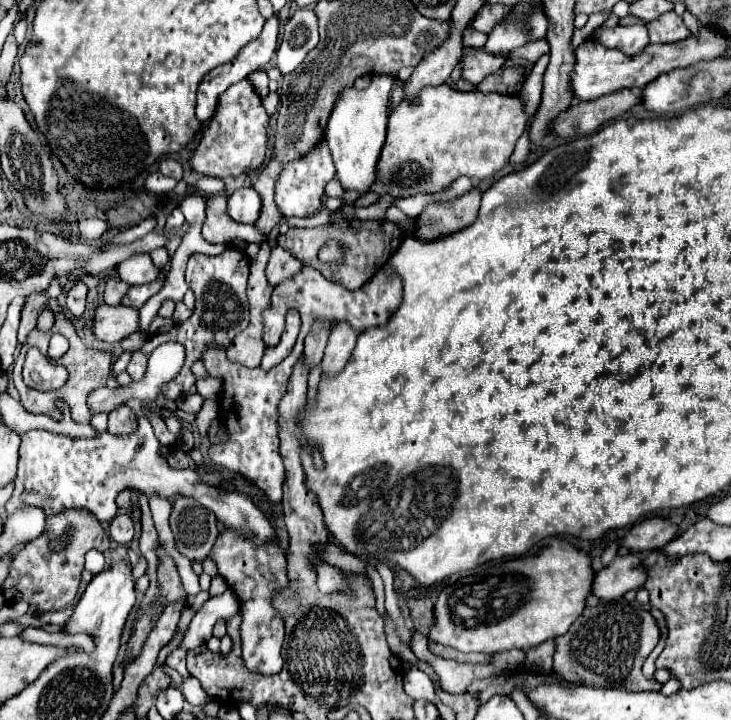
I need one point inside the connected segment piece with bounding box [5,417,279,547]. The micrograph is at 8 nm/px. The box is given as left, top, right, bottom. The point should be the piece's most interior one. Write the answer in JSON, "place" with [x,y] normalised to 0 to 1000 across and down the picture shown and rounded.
{"place":[77,657]}

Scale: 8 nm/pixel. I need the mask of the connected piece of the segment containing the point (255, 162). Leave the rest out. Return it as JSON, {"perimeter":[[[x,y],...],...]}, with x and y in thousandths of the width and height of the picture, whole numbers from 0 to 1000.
{"perimeter":[[[332,110],[316,118],[308,129],[300,132],[297,151],[286,171],[278,176],[278,190],[269,207],[264,210],[259,226],[261,235],[272,243],[286,246],[324,246],[330,240],[341,240],[357,232],[365,213],[365,179],[368,179],[368,160],[357,146],[357,135],[346,124],[346,118]]]}

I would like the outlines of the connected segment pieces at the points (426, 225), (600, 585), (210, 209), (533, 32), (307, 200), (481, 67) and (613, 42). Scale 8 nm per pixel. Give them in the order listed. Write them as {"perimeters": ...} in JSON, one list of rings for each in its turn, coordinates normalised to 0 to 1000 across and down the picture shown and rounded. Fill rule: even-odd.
{"perimeters":[[[[650,257],[642,268],[636,268],[633,274],[628,274],[622,279],[587,285],[573,299],[573,321],[568,326],[590,335],[590,332],[617,326],[617,324],[644,313],[653,304],[655,279],[658,279],[658,265]]],[[[858,768],[852,774],[841,774],[836,785],[814,796],[808,826],[819,829],[822,835],[841,835],[850,832],[858,821],[874,818],[882,804],[885,799],[877,776],[866,768]]],[[[289,271],[283,274],[283,304],[278,313],[278,329],[286,338],[313,340],[319,332],[330,335],[360,335],[360,326],[346,313],[327,313],[311,301],[311,274]]],[[[705,7],[702,15],[669,46],[663,68],[669,74],[702,71],[724,57],[743,54],[746,46],[748,24],[743,18],[743,10]]],[[[447,193],[436,196],[436,201],[431,201],[431,207],[425,207],[425,213],[395,224],[387,238],[379,246],[376,254],[376,282],[382,288],[382,293],[387,299],[406,299],[406,301],[420,301],[425,296],[431,296],[445,274],[445,257],[458,246],[458,229],[456,229],[456,218],[447,201]]],[[[642,71],[633,76],[633,110],[644,115],[658,115],[666,104],[680,101],[688,85],[688,79],[677,79],[658,71]]],[[[844,35],[841,40],[819,40],[811,46],[811,51],[830,65],[850,68],[860,79],[874,76],[888,63],[888,49],[882,35],[863,35],[863,38]]]]}

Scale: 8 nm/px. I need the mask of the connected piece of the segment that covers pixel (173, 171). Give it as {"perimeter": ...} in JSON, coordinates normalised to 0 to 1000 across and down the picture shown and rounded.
{"perimeter":[[[228,218],[228,221],[220,221],[220,226],[218,226],[218,240],[223,240],[223,243],[228,243],[228,246],[237,246],[237,249],[248,251],[250,232],[248,232],[245,224]]]}

